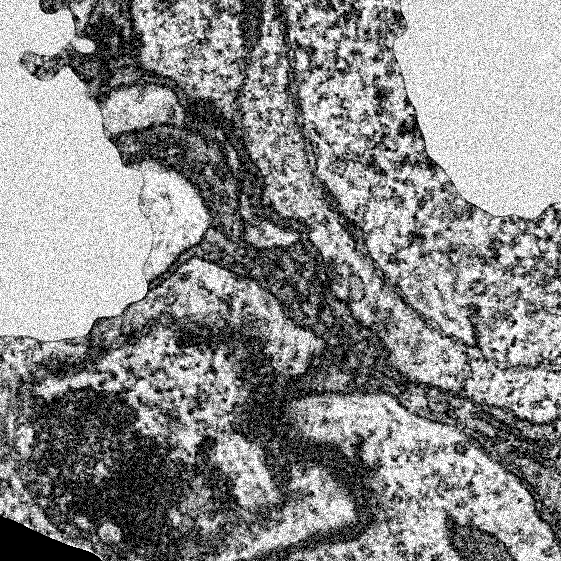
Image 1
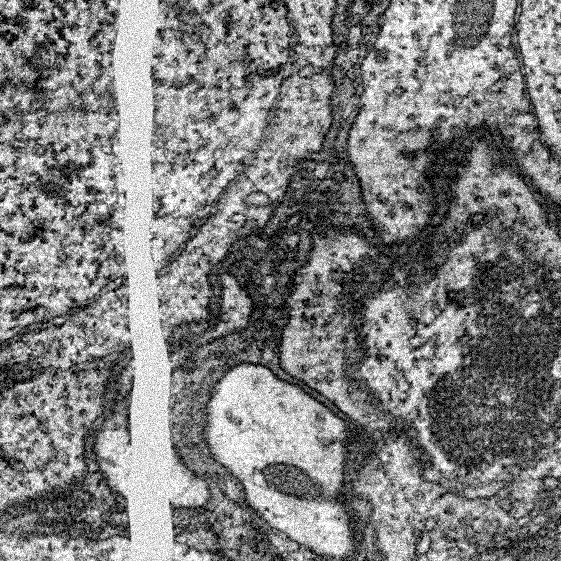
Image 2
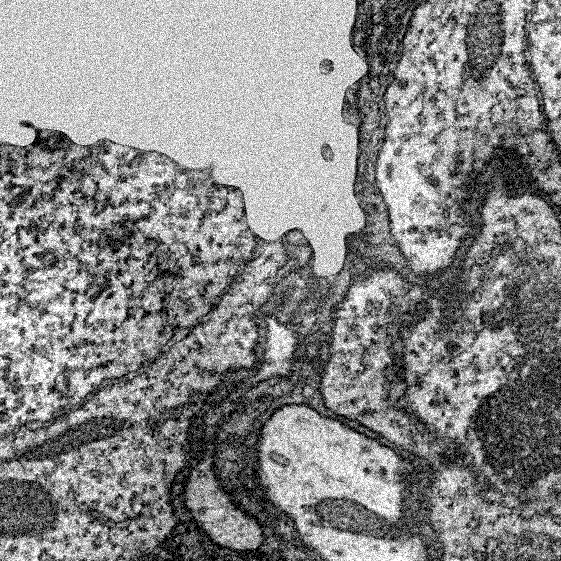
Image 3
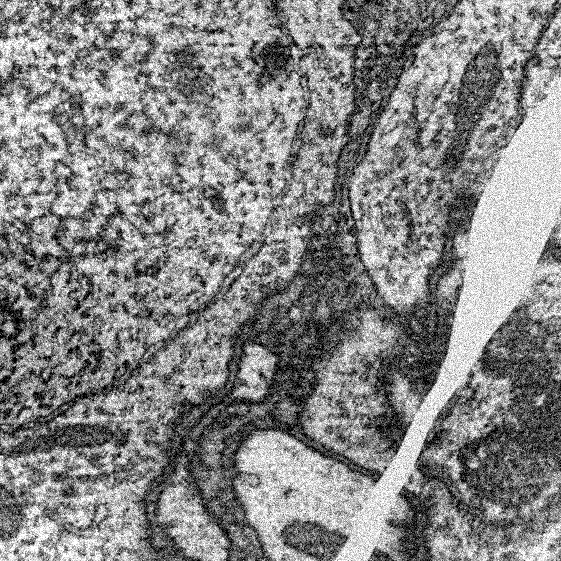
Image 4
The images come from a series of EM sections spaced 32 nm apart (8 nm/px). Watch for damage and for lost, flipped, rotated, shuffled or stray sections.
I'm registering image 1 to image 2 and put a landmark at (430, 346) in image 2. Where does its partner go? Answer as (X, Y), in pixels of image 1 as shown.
(168, 410)

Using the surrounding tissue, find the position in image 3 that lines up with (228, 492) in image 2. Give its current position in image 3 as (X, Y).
(278, 532)

